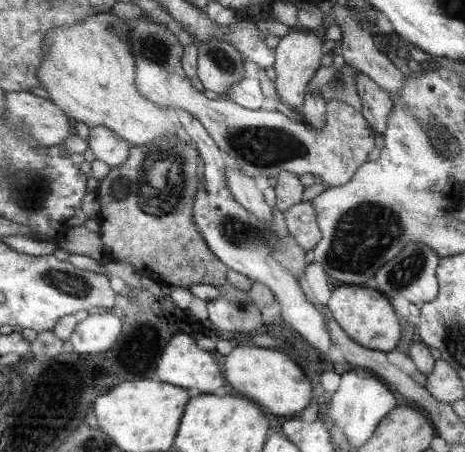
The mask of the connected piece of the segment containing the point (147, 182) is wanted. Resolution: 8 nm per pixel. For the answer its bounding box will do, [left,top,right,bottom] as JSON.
[97,136,227,288]

